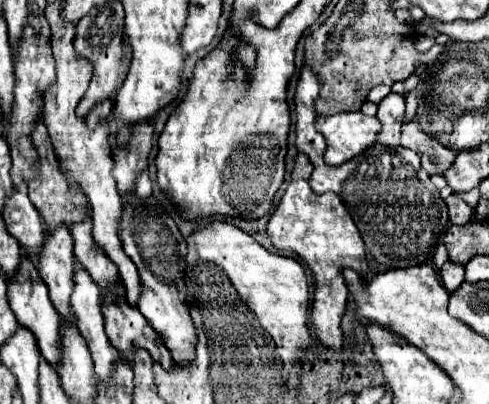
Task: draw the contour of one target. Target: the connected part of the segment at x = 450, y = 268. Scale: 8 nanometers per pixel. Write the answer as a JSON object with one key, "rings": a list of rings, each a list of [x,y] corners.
{"rings":[[[447,261],[447,263],[441,267],[441,271],[439,271],[443,287],[445,287],[449,293],[453,293],[453,291],[463,283],[463,273],[465,273],[463,265],[455,265],[455,263]]]}

